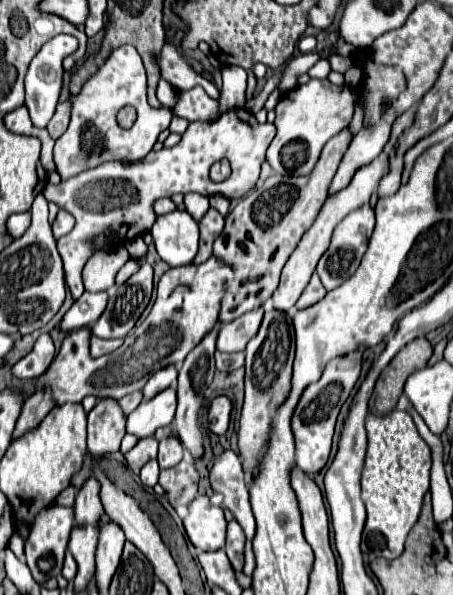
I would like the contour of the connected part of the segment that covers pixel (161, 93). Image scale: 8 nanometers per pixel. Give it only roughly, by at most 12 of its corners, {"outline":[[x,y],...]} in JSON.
{"outline":[[164,80],[158,82],[156,98],[162,106],[174,108],[178,94]]}

